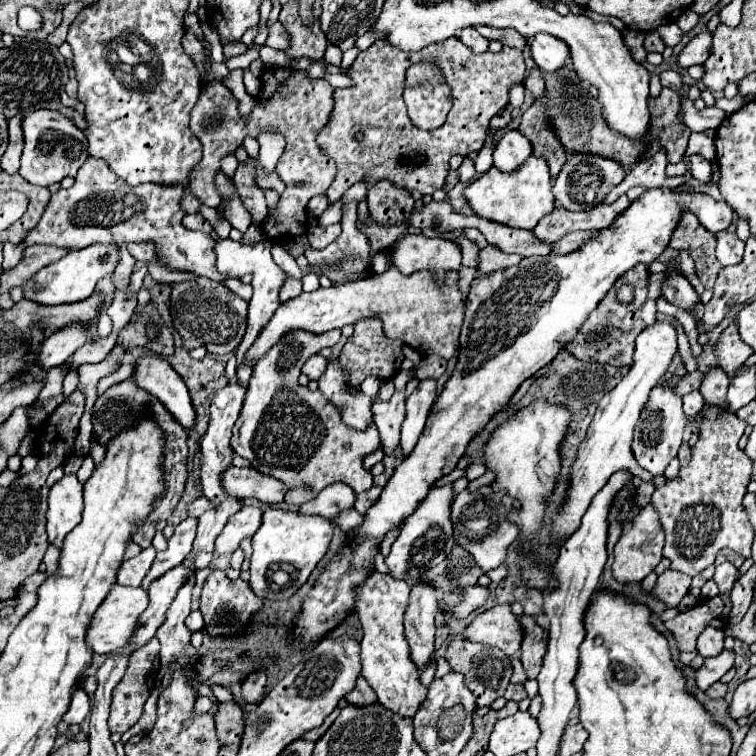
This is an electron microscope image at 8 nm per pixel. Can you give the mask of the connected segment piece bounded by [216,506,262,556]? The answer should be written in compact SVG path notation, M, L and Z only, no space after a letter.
M242 506L240 512L230 516L228 524L216 538L216 556L232 556L244 538L252 538L260 528L262 512L256 506Z

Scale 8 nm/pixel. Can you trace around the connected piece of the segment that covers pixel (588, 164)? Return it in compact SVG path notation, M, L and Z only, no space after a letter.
M574 152L568 154L568 160L562 166L562 172L554 180L554 196L558 204L562 204L566 210L586 210L592 206L598 206L604 196L624 180L626 172L624 168L608 156L598 156L598 154L588 154L588 152Z

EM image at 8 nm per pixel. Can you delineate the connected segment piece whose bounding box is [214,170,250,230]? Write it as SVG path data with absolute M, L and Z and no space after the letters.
M222 170L216 172L216 190L220 192L220 198L222 198L222 214L226 220L232 222L234 228L240 228L240 230L246 230L250 226L250 216L246 214L246 208L240 200L240 194L234 186L234 180L228 178Z

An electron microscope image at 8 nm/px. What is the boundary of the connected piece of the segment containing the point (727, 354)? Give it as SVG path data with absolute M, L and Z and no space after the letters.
M732 322L728 328L724 328L724 332L720 334L716 348L714 348L714 356L720 364L720 368L732 378L734 372L748 360L748 356L752 354L752 348L740 340L738 336L738 328Z

